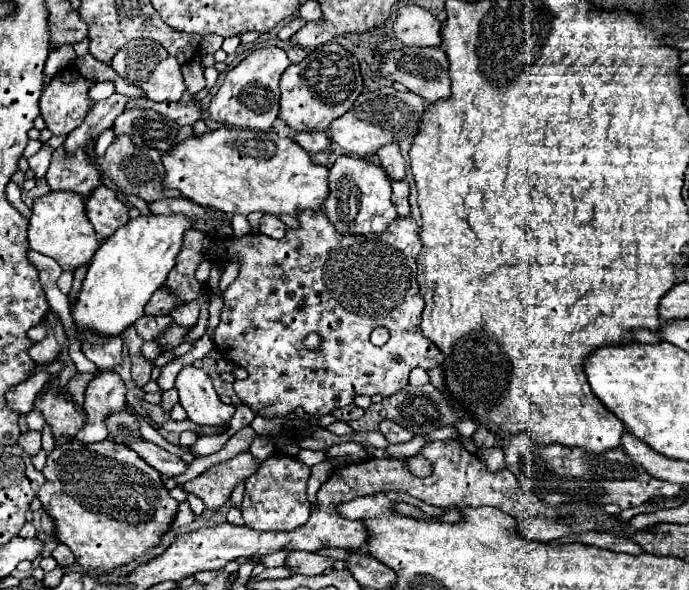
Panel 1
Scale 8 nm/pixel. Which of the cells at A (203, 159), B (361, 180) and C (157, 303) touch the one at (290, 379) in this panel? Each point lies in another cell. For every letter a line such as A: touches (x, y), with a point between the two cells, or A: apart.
A: touches (308, 210)
B: touches (354, 234)
C: touches (172, 294)

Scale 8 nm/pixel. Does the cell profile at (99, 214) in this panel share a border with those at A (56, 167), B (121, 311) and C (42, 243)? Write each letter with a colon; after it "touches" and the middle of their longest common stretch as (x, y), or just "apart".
A: touches (93, 191)
B: touches (118, 228)
C: touches (89, 219)

